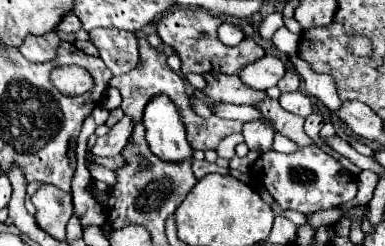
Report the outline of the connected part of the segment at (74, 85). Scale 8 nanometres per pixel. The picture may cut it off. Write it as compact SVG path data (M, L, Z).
M61 66L61 68L55 68L51 72L51 80L53 80L53 86L67 94L67 96L75 96L75 94L83 94L83 92L89 92L93 80L89 76L89 72L81 66Z

